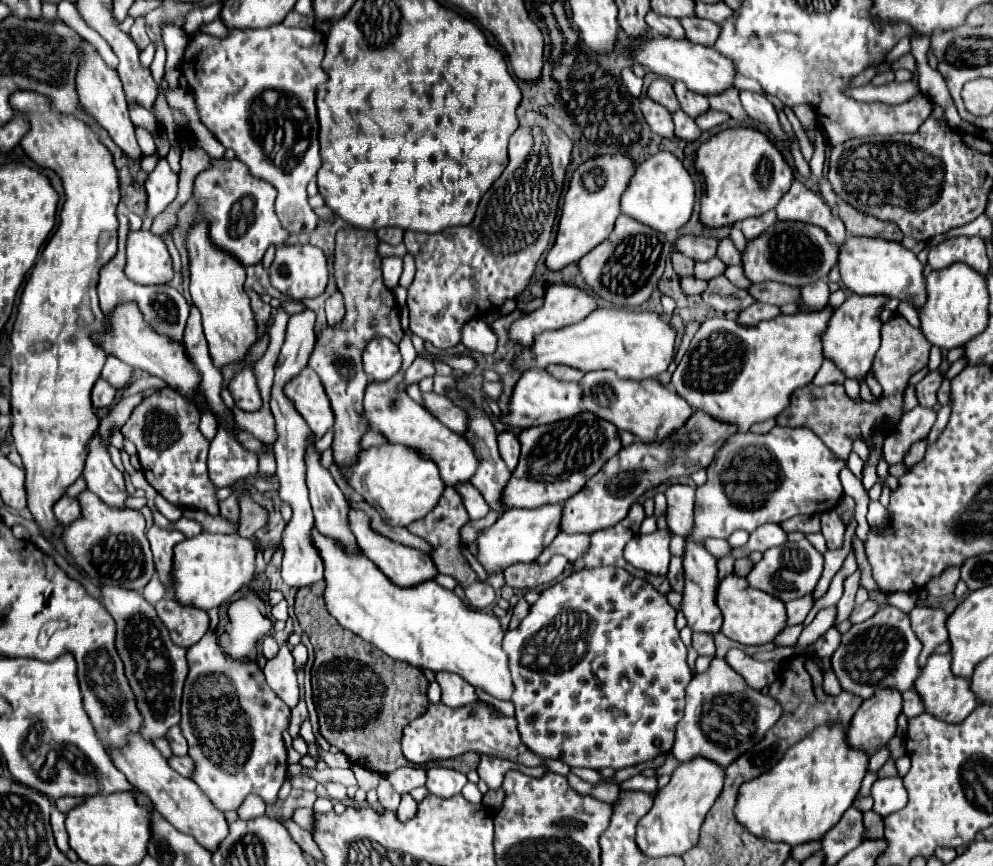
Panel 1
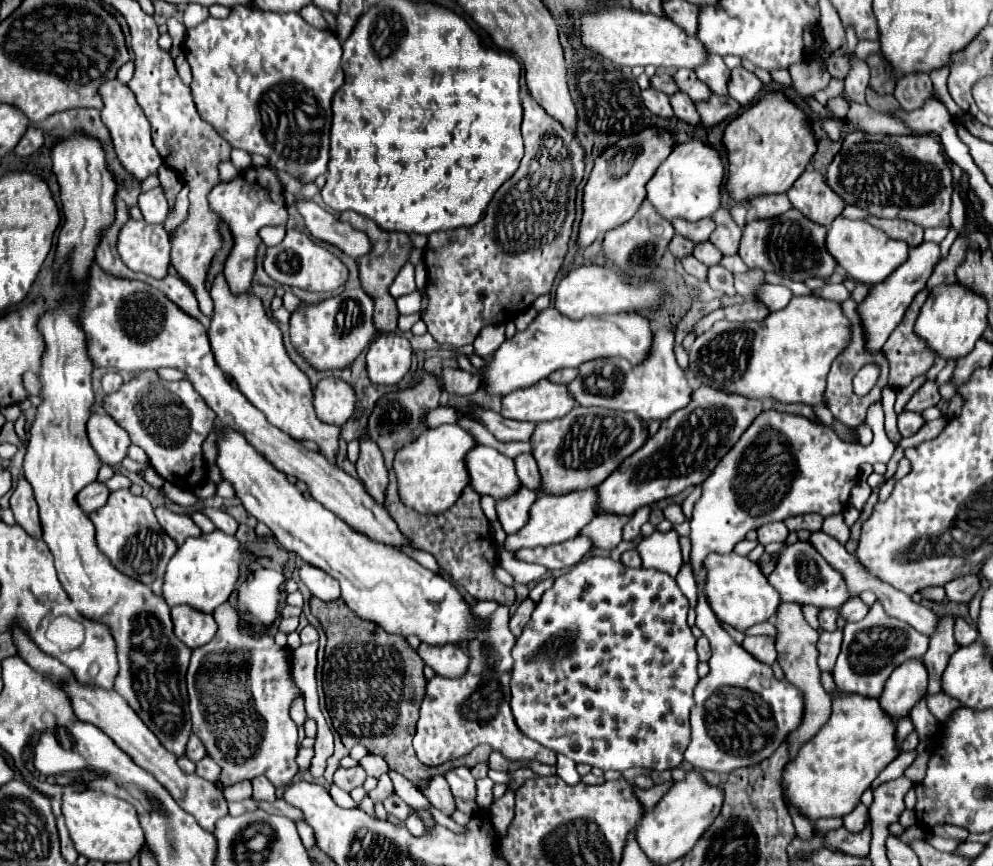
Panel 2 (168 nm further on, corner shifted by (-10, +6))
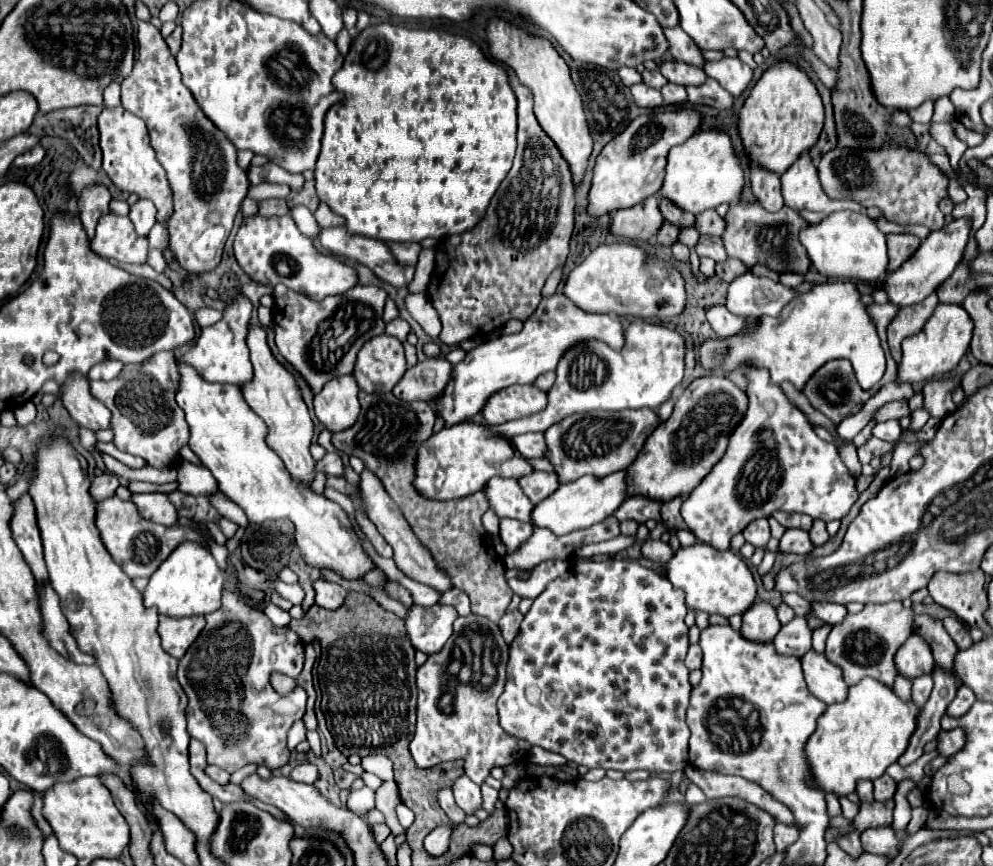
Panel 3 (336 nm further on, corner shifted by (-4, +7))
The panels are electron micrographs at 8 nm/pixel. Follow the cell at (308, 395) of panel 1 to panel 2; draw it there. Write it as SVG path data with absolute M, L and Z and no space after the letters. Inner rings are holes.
M323 378L313 390L313 396L317 416L327 424L343 426L355 414L355 390L341 378Z

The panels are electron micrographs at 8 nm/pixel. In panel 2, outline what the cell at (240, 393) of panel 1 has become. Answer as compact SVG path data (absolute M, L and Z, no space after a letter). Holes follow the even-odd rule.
M217 276L213 286L211 286L211 298L213 298L213 320L209 326L209 340L211 340L211 348L215 354L215 362L217 366L225 372L231 374L231 378L237 382L239 392L257 408L265 414L267 422L277 426L281 432L289 434L293 440L301 442L301 440L313 440L321 446L321 452L327 454L327 458L333 458L335 462L335 452L337 452L337 438L341 428L325 424L317 418L315 408L313 408L313 390L311 390L311 382L307 378L307 374L303 374L287 356L285 346L283 346L283 336L281 330L277 328L277 324L267 318L263 304L259 302L257 296L247 294L247 298L235 298L229 290L227 290L227 282L225 276Z

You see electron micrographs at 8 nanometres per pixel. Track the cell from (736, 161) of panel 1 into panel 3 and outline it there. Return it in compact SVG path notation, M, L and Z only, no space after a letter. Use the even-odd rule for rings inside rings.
M789 61L775 63L763 73L745 99L739 111L737 129L749 161L753 165L761 165L761 169L771 169L771 173L783 175L797 161L797 157L811 149L819 139L823 129L821 97L797 65Z

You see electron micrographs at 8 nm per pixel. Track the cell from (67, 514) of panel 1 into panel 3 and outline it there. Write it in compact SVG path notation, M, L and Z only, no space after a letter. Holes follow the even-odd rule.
M103 473L103 475L99 475L99 477L95 477L95 479L91 481L89 493L91 493L91 497L95 499L95 503L99 503L99 501L103 501L103 499L107 499L107 497L113 497L117 487L119 487L117 475L113 475L113 473Z

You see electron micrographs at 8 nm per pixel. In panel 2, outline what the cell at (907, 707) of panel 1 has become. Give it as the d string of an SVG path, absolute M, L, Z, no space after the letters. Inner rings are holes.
M943 692L935 694L935 696L927 696L927 706L941 722L947 722L951 718L951 714L961 708L959 700L951 698L949 694L943 694Z

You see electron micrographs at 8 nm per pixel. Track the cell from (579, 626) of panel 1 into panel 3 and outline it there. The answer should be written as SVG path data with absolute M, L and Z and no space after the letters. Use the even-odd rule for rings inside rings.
M607 559L607 561L583 561L573 565L565 575L557 577L547 585L547 589L533 601L529 613L525 615L517 637L509 647L509 663L507 663L507 683L505 691L499 697L499 721L501 727L513 735L529 741L531 745L539 745L547 751L561 753L567 761L575 761L585 767L603 767L617 771L633 771L647 769L651 773L673 773L687 765L687 741L689 727L685 723L685 709L689 703L689 669L685 667L685 655L689 649L687 625L685 625L685 599L679 589L673 589L663 575L627 561L627 559Z

